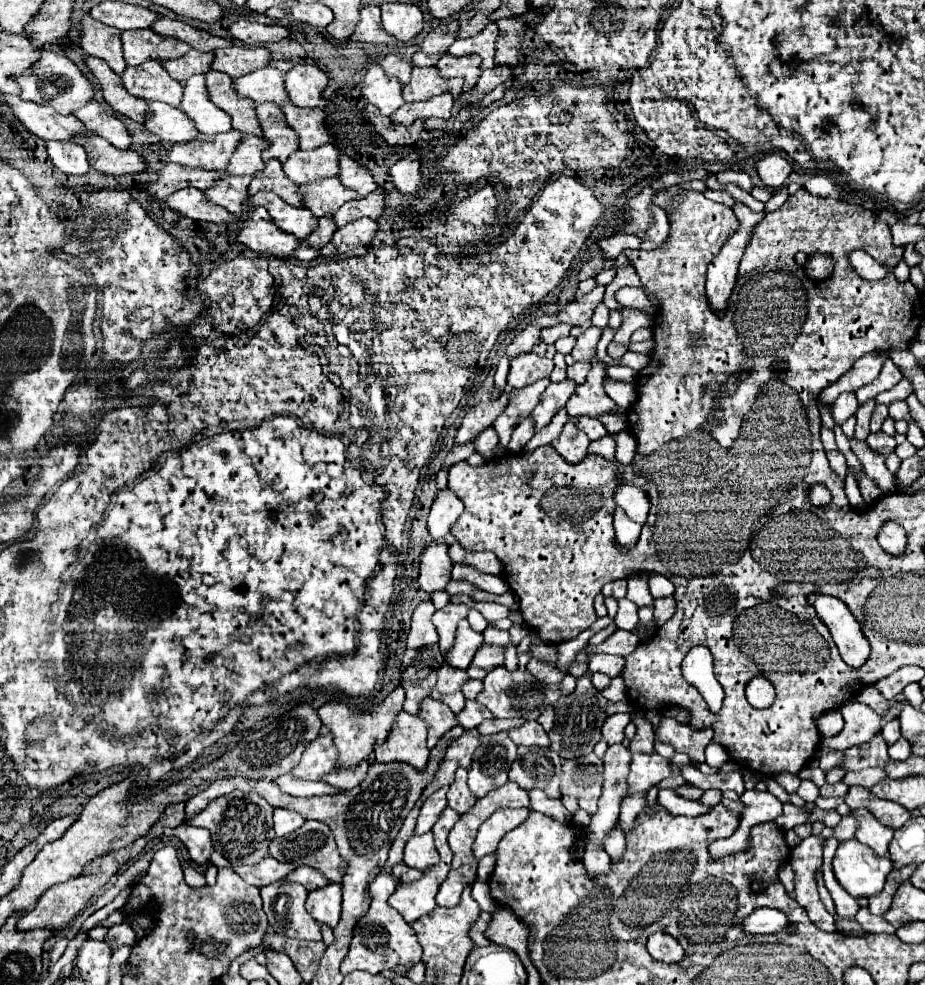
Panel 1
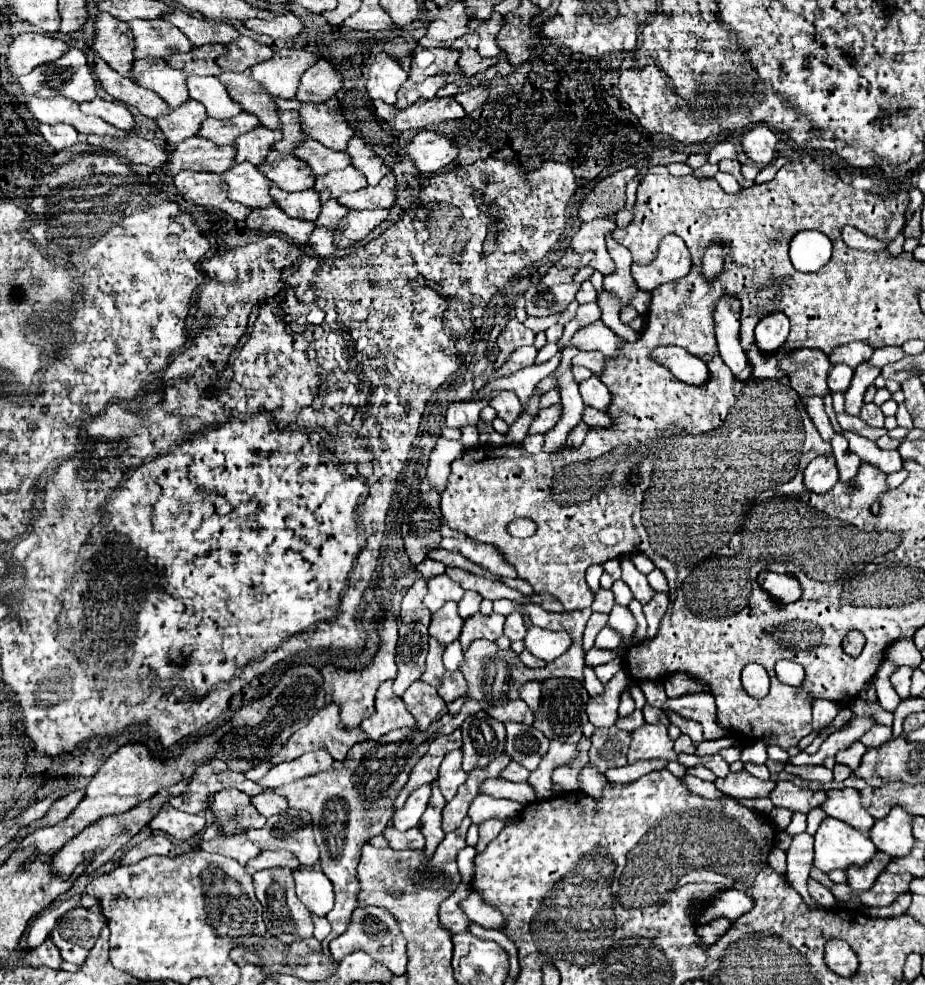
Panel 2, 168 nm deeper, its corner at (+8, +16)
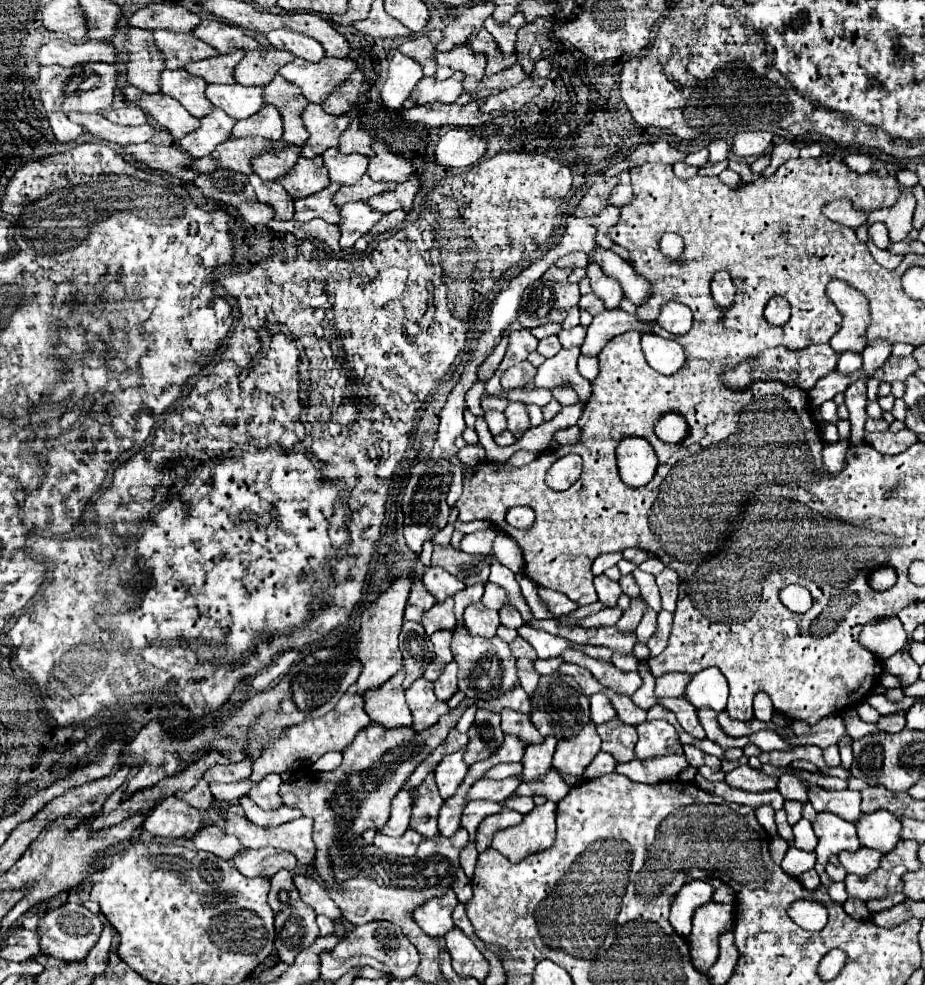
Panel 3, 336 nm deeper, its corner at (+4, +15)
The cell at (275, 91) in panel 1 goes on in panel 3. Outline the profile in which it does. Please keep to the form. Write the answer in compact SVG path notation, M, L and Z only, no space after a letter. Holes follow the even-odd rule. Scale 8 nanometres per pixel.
M295 57L291 63L279 69L279 75L299 85L309 101L321 105L325 97L329 97L335 87L341 85L341 81L345 81L355 69L357 65L353 59L323 57L319 63L311 63L301 57Z

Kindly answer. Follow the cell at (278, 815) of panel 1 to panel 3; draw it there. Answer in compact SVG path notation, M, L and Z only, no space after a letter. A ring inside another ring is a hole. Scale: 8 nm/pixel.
M269 773L267 777L263 777L249 793L247 797L251 801L255 801L261 809L277 809L279 805L283 805L281 797L279 797L279 785L281 785L281 777L277 773Z

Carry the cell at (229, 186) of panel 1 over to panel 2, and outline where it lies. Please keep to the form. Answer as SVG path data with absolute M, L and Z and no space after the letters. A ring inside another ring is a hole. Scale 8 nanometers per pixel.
M235 164L223 172L223 182L227 184L227 198L247 208L265 208L275 204L269 196L271 180L267 180L253 164Z

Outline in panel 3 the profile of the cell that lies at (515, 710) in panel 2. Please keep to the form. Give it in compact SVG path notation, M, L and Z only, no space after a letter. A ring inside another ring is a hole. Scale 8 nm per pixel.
M515 685L507 693L495 697L495 699L489 699L489 701L477 699L477 707L479 709L489 709L489 711L495 711L495 713L501 713L503 709L513 709L513 711L519 711L519 713L525 713L525 715L531 713L529 695L523 693L521 685Z

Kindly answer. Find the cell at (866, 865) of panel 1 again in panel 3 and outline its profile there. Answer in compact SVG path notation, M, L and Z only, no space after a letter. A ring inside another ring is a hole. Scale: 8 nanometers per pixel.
M827 811L817 813L813 829L817 835L817 863L821 865L825 865L831 855L837 855L841 851L857 851L861 847L855 825L841 819L839 815Z

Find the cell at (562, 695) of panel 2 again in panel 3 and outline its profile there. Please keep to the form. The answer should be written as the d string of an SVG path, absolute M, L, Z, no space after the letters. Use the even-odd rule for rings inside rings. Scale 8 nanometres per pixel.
M561 673L541 675L535 695L531 695L531 721L541 735L553 735L557 739L573 737L589 723L589 697L583 695L573 677Z

